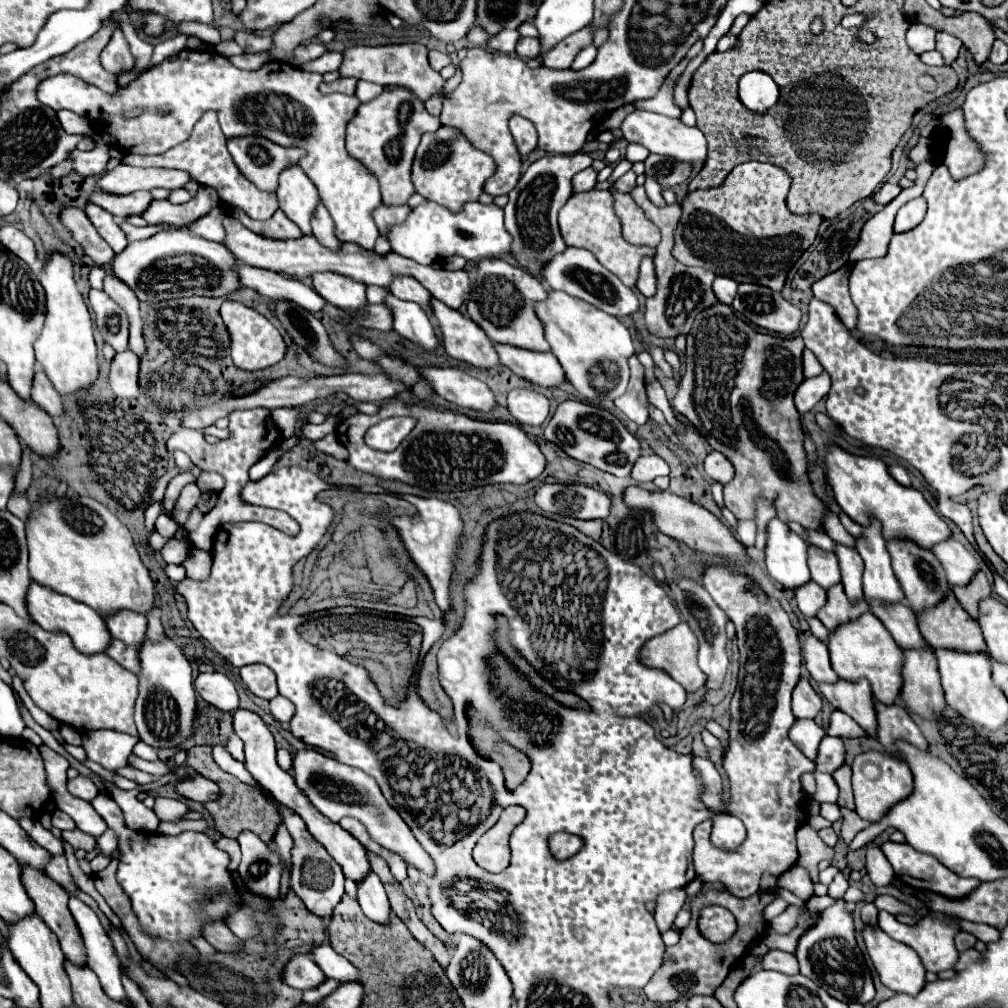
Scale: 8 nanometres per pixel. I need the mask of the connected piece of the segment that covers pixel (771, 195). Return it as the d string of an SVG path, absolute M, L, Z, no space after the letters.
M746 161L736 165L720 187L690 191L682 199L682 219L676 229L674 257L684 265L710 269L716 275L730 277L738 283L756 283L770 287L772 291L780 291L784 287L788 271L800 259L800 255L814 243L818 227L824 221L820 213L808 213L808 215L790 213L790 209L786 207L786 195L790 191L790 185L792 177L782 167L776 167L772 163Z

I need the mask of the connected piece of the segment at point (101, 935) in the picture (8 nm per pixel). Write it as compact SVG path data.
M70 897L70 913L78 925L82 945L86 951L86 965L98 975L104 993L110 999L116 999L120 1003L128 1001L128 995L122 987L122 973L120 973L120 961L112 947L112 941L108 939L98 915L78 897Z

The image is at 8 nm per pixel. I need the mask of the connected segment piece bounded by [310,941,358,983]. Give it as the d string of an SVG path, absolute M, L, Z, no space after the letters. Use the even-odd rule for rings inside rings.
M326 941L320 945L314 945L310 955L316 961L316 965L324 971L324 975L328 975L340 983L348 983L358 977L356 967L350 961L346 961L342 955L338 955Z

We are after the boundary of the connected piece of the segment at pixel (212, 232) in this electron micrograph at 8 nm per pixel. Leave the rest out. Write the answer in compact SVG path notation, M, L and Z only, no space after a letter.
M214 207L208 215L204 215L202 219L198 219L196 223L192 223L188 227L190 233L194 235L200 235L208 241L218 241L218 243L224 243L224 225L222 225L222 219L224 219L224 211L220 207Z

